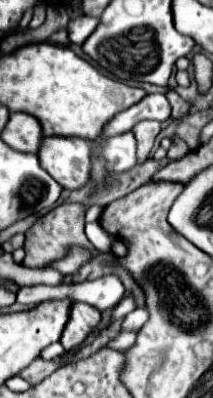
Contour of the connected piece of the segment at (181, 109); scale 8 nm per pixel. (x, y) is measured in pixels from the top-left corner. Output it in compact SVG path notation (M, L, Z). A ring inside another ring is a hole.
M169 89L165 96L171 105L171 118L173 118L173 120L181 120L183 116L187 116L187 114L189 114L191 104L189 104L189 102L185 102L185 100L180 101L180 97L173 89Z

